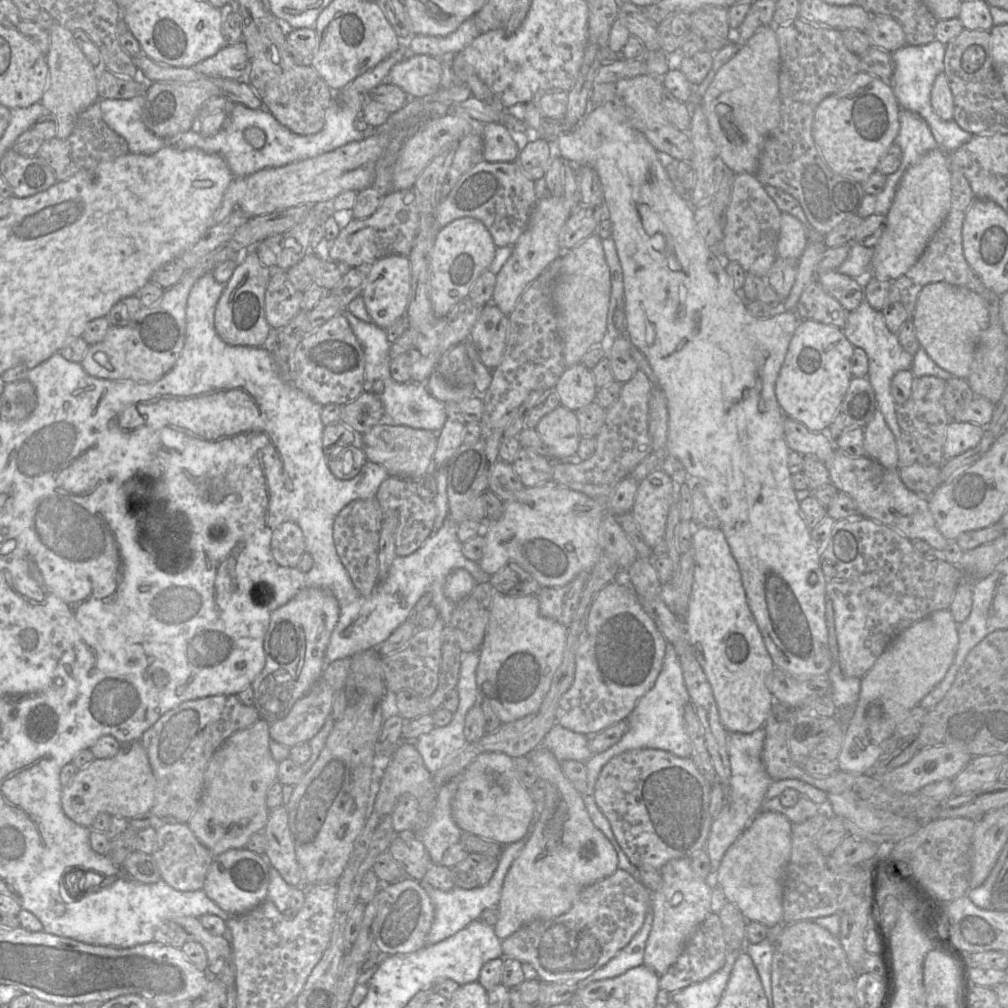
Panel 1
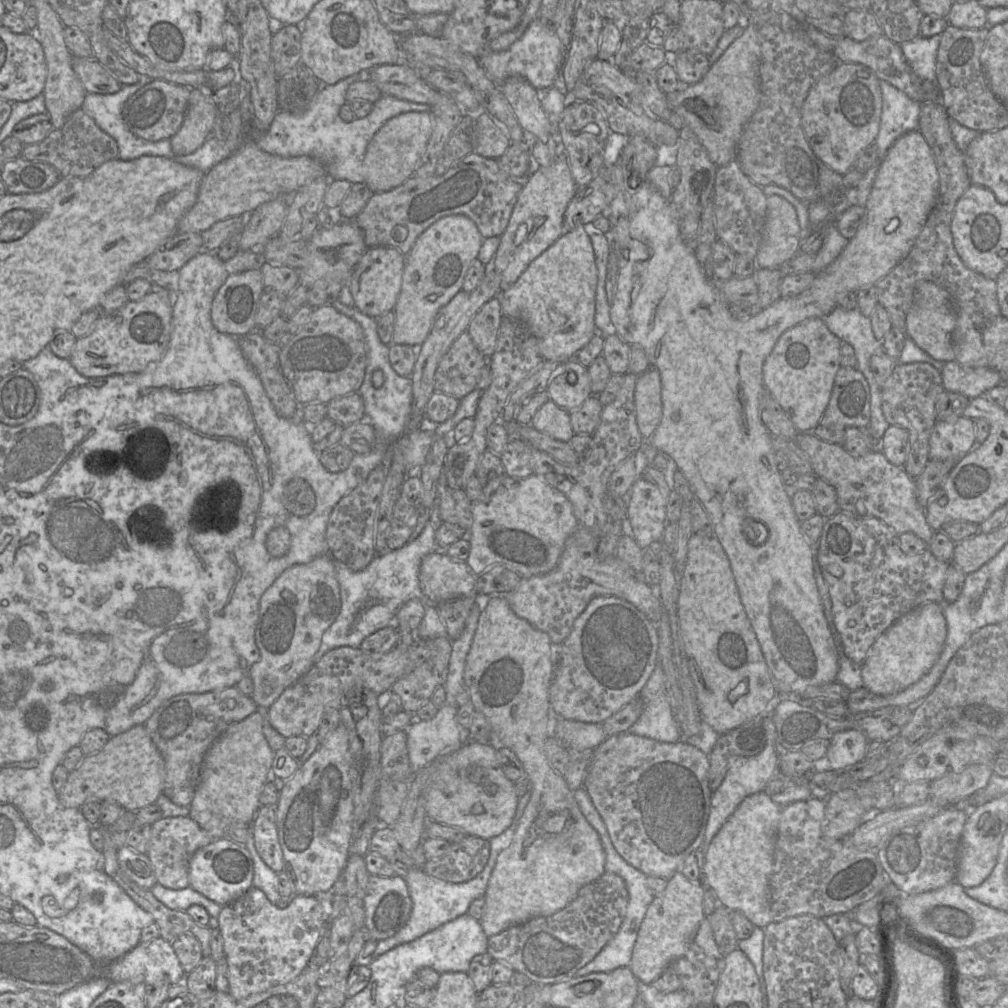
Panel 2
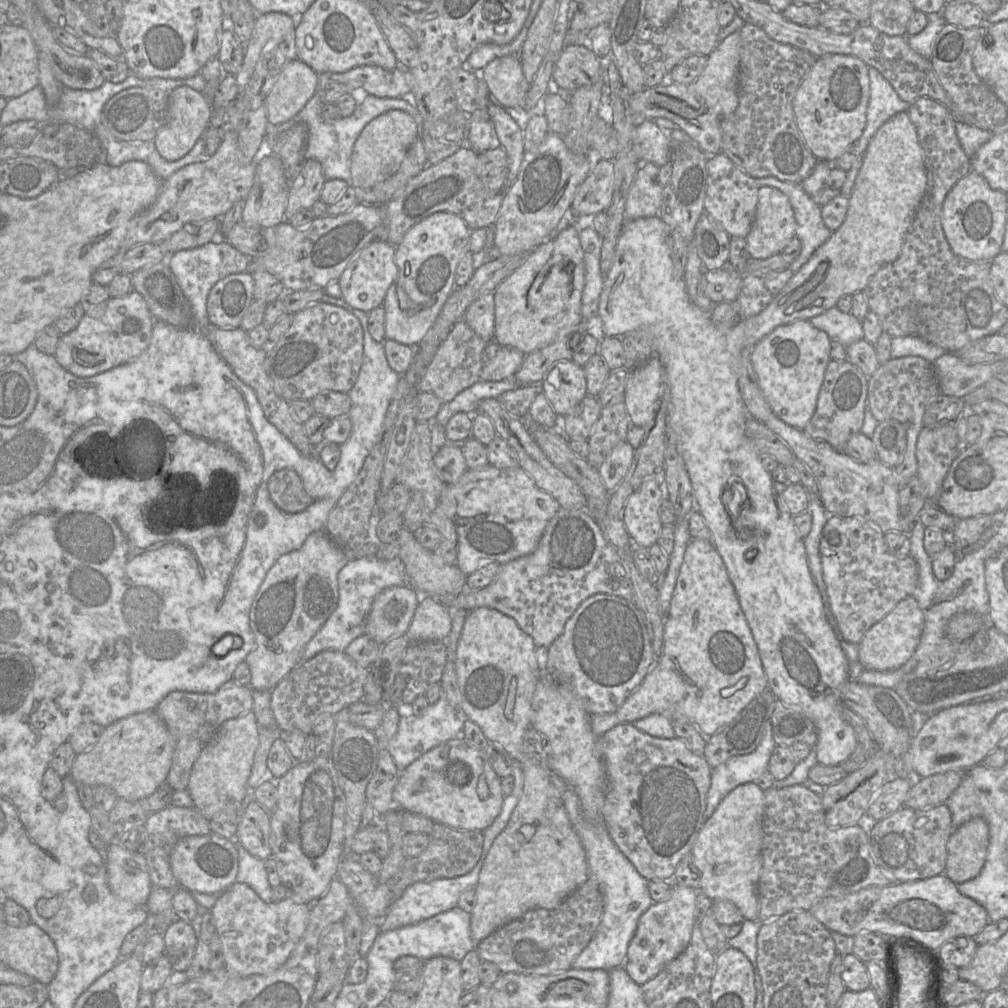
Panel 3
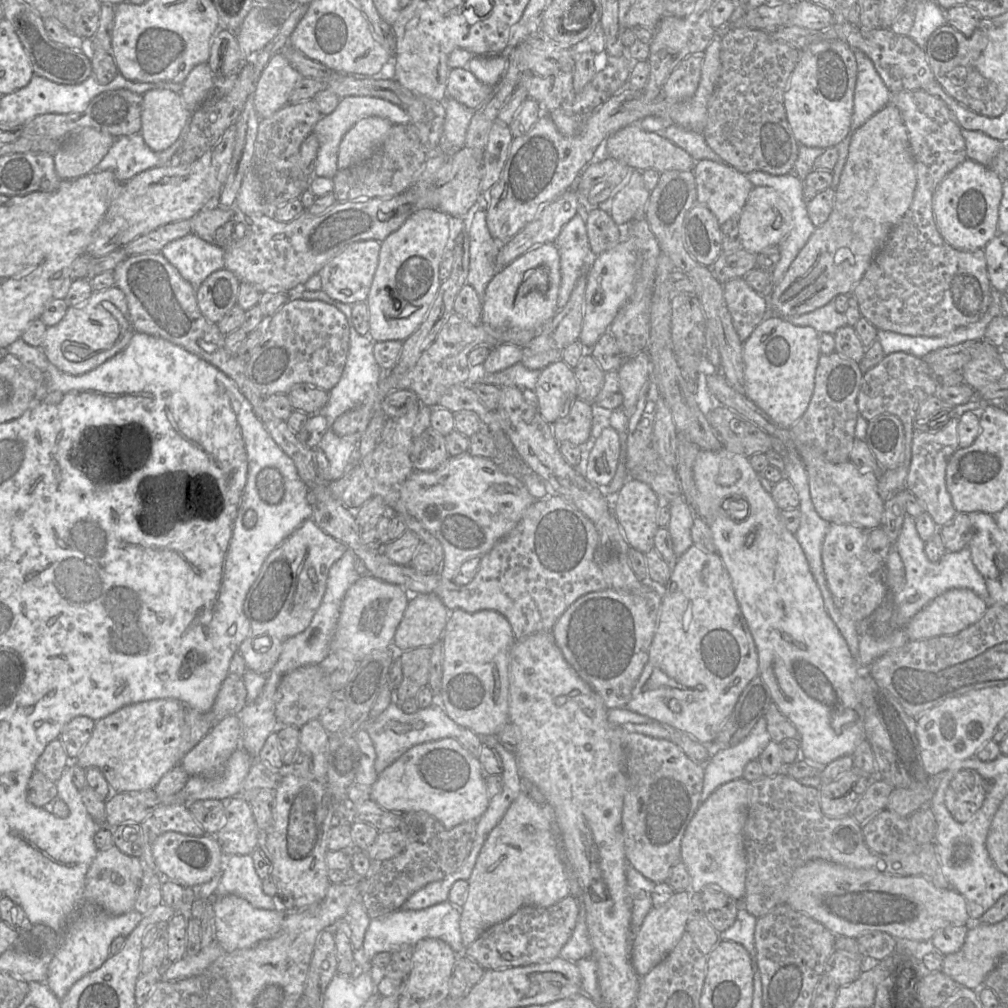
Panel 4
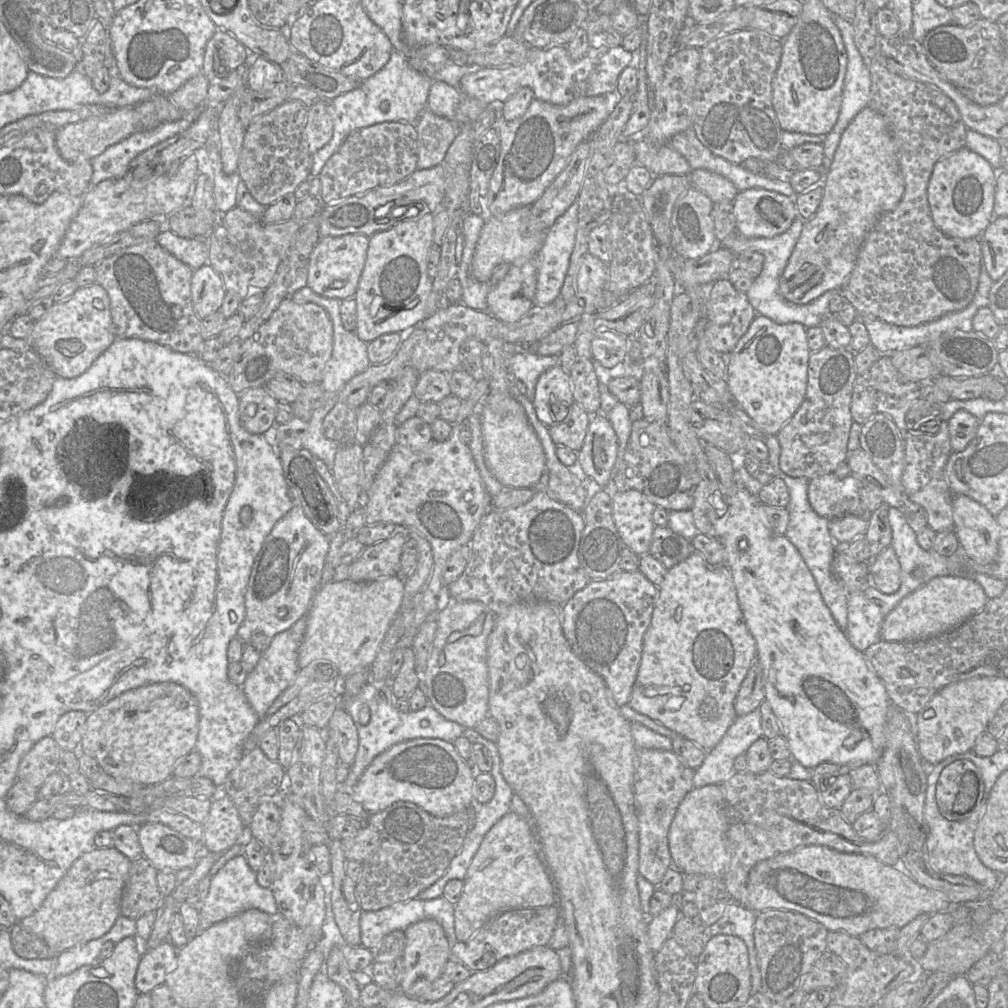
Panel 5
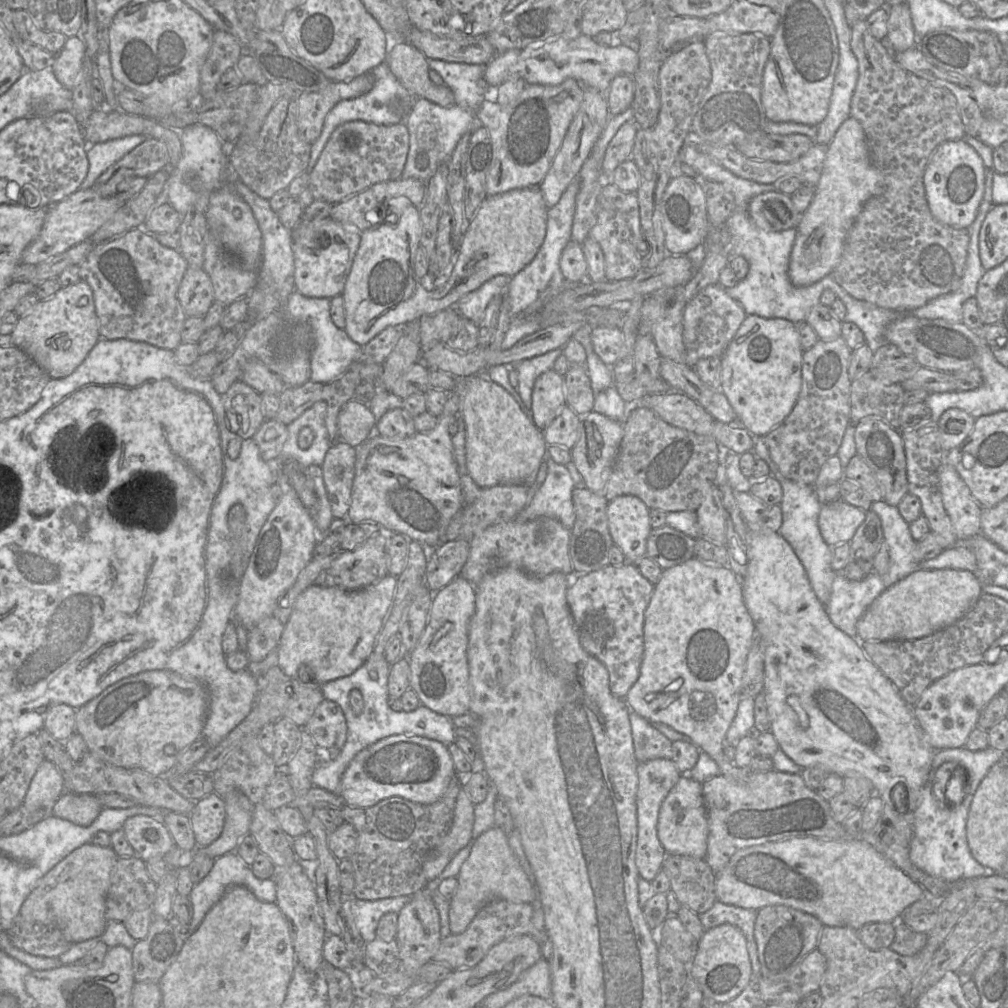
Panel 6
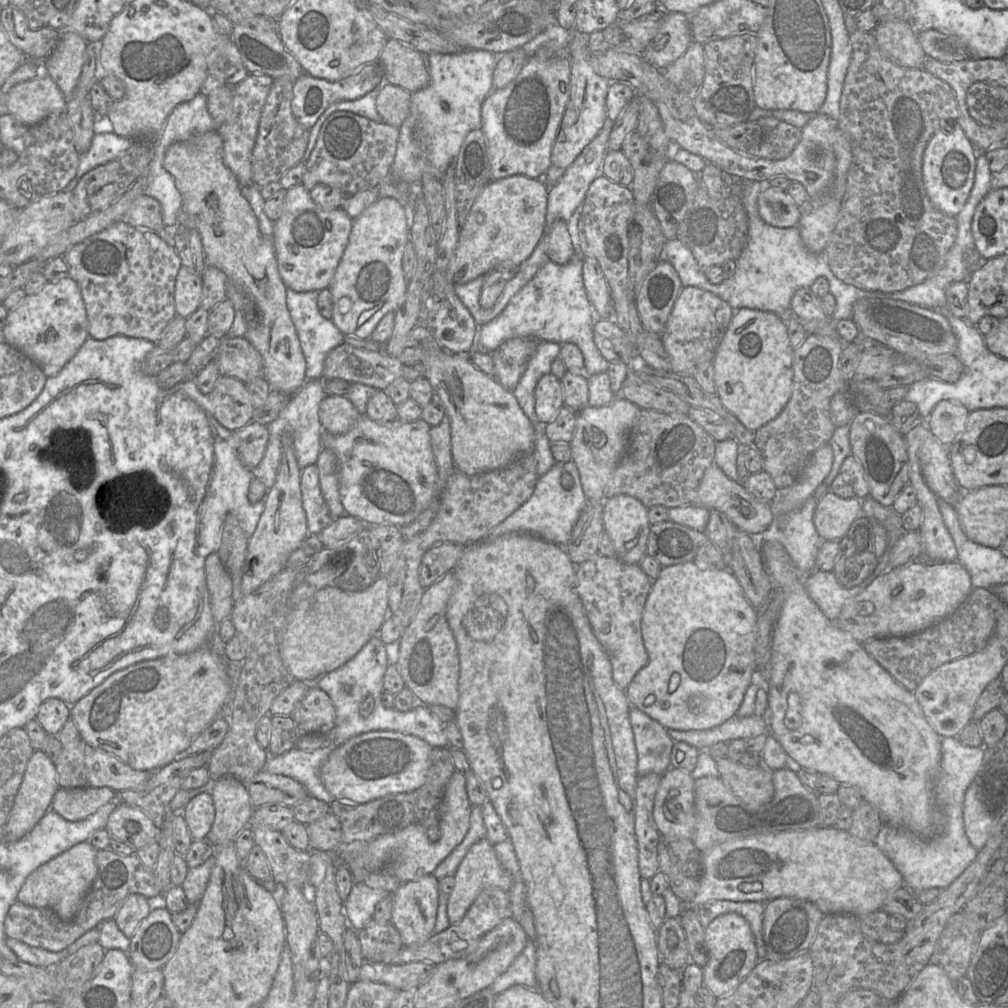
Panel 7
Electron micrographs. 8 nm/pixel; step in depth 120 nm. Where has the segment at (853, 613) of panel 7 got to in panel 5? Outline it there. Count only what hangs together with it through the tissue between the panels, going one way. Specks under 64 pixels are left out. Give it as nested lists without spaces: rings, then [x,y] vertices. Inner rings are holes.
[[[938,576],[903,598],[885,617],[881,640],[887,642],[921,641],[959,628],[987,603],[983,588],[970,576]]]

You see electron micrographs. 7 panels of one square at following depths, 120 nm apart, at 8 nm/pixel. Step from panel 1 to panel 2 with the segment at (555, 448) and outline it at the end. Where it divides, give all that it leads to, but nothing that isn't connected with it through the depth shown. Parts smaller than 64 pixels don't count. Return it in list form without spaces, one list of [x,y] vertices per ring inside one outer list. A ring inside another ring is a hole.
[[[551,399],[536,411],[531,425],[536,430],[565,442],[569,442],[574,435],[569,412],[559,407]]]

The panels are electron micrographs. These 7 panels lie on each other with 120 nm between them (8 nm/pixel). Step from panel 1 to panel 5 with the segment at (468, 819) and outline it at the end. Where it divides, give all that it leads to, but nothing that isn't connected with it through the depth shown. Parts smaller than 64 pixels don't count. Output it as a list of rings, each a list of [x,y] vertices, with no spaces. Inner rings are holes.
[[[416,738],[397,743],[376,756],[351,789],[350,796],[368,813],[380,812],[397,801],[408,801],[433,816],[447,817],[477,805],[473,796],[475,773],[475,769],[463,761],[452,742],[438,738]]]

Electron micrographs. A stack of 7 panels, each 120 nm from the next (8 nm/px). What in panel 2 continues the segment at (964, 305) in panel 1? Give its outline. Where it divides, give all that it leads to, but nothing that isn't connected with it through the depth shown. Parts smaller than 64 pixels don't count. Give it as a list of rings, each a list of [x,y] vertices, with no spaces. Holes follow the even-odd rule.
[[[918,281],[914,288],[912,305],[906,317],[906,335],[929,356],[938,361],[955,360],[952,333],[956,325],[956,311],[947,290],[932,281]]]

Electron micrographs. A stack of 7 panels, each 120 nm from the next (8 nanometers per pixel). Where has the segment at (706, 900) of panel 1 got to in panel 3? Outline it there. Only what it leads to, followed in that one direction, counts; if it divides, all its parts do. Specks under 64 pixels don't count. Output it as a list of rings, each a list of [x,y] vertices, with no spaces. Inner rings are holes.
[[[672,883],[669,897],[663,901],[652,903],[641,915],[623,965],[626,973],[635,983],[641,986],[655,977],[688,946],[693,926],[698,922],[694,915],[698,891],[691,887]]]

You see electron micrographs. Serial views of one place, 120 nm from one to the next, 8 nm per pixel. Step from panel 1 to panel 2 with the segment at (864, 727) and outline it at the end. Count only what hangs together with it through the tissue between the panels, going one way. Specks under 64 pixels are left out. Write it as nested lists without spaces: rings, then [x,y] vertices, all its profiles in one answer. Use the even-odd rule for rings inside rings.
[[[923,603],[897,619],[870,647],[861,665],[863,686],[877,695],[892,695],[916,683],[937,662],[947,637],[942,603]],[[856,729],[835,733],[829,740],[827,765],[831,770],[843,770],[861,762],[865,759],[868,742],[864,733]]]

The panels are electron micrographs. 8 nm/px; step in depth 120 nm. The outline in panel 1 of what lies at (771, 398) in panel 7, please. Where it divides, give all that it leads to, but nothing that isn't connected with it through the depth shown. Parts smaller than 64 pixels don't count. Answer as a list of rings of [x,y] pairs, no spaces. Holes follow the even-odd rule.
[[[804,319],[796,328],[775,383],[777,401],[788,417],[802,423],[813,432],[828,430],[853,378],[851,358],[854,346],[843,331],[834,325]]]

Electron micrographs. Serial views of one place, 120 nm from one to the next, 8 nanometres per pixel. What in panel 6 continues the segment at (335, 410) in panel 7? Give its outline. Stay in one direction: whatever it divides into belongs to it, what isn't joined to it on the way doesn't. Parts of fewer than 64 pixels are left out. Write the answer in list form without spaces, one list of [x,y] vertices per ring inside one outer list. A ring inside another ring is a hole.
[[[352,399],[339,412],[338,440],[356,447],[375,432],[376,422],[367,404]]]

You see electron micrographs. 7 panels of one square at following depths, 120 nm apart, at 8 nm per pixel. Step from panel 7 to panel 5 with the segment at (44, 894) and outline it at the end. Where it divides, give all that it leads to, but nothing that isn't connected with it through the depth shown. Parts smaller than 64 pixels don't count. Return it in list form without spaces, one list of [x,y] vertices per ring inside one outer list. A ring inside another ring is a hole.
[[[114,846],[95,847],[73,862],[40,908],[19,920],[21,926],[40,937],[55,955],[103,936],[121,915],[120,903],[130,864],[131,860]]]

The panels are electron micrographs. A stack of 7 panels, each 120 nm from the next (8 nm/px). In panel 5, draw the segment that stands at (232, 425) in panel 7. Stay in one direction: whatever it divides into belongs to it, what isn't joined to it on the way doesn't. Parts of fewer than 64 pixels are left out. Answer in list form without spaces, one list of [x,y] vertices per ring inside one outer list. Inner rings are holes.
[[[248,388],[238,394],[242,427],[253,434],[264,434],[276,424],[278,401],[264,388]]]

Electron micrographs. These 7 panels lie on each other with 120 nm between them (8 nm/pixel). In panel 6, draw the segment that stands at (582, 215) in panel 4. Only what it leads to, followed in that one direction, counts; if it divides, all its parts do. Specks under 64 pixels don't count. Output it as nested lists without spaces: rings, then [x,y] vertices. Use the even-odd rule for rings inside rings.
[[[577,177],[568,185],[558,203],[548,209],[546,235],[536,256],[520,272],[510,278],[504,297],[512,316],[521,313],[536,303],[549,286],[553,275],[557,271],[561,271],[559,261],[563,249],[571,240],[573,219],[576,210],[576,196],[579,187],[580,183]]]

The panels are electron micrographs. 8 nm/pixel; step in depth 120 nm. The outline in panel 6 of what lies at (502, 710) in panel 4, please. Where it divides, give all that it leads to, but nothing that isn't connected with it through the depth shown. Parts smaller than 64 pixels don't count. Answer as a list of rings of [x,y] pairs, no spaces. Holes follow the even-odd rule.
[[[458,575],[455,577],[450,583],[448,583],[443,588],[439,589],[438,591],[432,591],[434,595],[432,597],[432,604],[429,611],[429,617],[426,624],[426,627],[419,638],[415,648],[407,654],[409,667],[410,667],[410,689],[413,689],[421,702],[421,704],[425,705],[429,709],[448,716],[458,716],[469,712],[469,704],[470,704],[470,693],[469,693],[469,668],[468,668],[468,660],[467,660],[467,645],[468,645],[468,624],[471,617],[475,611],[475,586],[464,579],[462,576]]]

